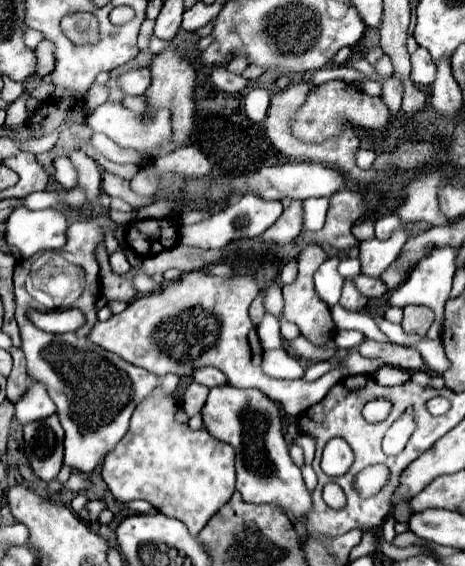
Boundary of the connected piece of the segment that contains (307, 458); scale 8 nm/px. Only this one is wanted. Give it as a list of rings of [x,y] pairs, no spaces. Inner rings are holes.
[[[302,435],[293,440],[293,443],[302,447],[304,452],[304,465],[311,464],[315,457],[315,442],[314,439]]]

